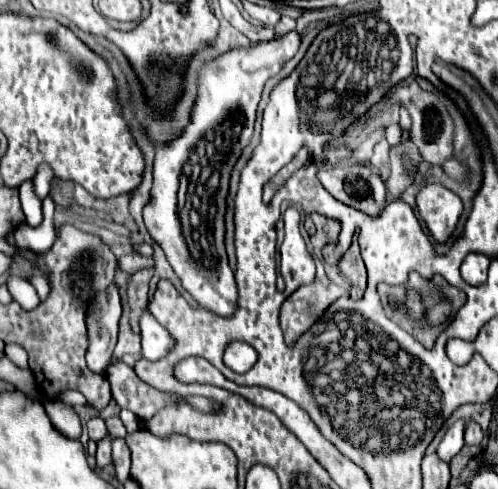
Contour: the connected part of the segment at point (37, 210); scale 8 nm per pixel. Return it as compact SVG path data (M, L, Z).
M27 180L19 186L19 194L21 194L21 206L23 212L27 216L27 224L29 226L39 226L43 220L43 210L41 210L41 198L33 192L33 182Z

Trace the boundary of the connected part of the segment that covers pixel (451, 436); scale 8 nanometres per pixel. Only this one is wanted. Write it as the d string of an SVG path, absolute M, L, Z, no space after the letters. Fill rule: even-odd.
M457 420L449 430L447 434L443 436L439 448L437 448L437 454L441 456L441 460L449 462L455 454L459 454L459 450L463 448L463 432L465 432L465 424L467 420Z

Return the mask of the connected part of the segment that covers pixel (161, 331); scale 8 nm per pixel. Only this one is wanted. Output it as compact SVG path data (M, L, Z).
M145 308L139 320L141 328L141 346L143 346L143 356L147 360L159 360L167 356L169 348L173 346L173 340L169 332L151 316L151 312Z

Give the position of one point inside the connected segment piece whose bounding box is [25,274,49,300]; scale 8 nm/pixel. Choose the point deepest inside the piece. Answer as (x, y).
(41, 285)

